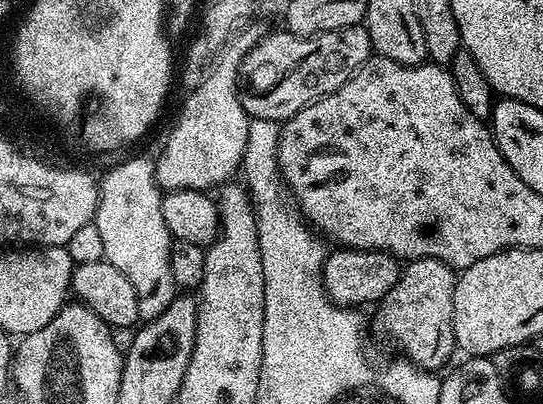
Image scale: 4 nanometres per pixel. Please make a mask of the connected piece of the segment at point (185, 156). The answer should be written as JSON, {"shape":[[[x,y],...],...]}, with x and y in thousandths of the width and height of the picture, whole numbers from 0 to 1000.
{"shape":[[[475,57],[453,59],[451,69],[438,79],[436,89],[414,114],[407,139],[400,144],[385,183],[363,210],[346,225],[348,243],[333,260],[333,282],[297,369],[297,391],[287,391],[285,416],[289,423],[289,453],[298,470],[317,473],[322,468],[366,468],[372,473],[392,473],[416,455],[431,426],[442,421],[448,374],[455,364],[455,314],[460,304],[460,285],[448,265],[444,240],[436,233],[436,205],[444,178],[444,149],[457,136],[459,124],[477,109],[488,89],[490,64]]]}

